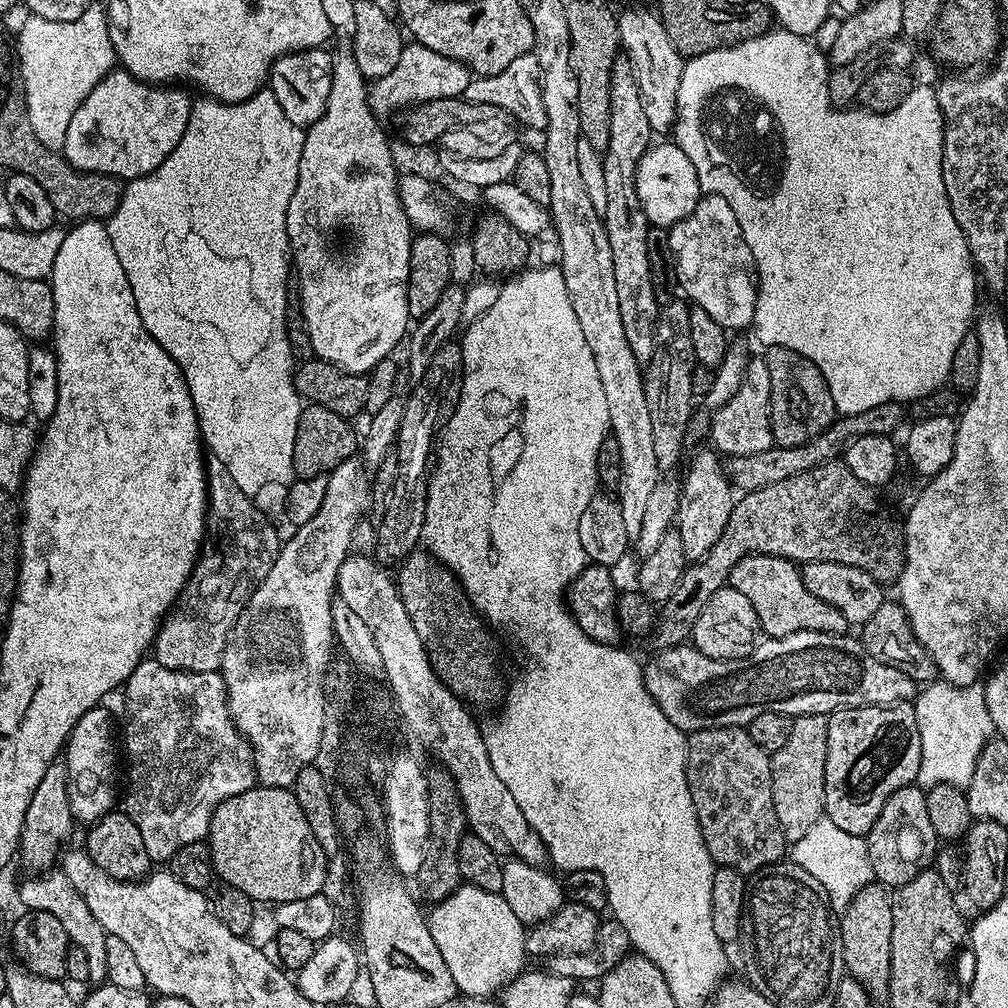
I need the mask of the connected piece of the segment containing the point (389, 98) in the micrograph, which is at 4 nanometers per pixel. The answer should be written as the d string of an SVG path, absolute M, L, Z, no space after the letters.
M408 42L402 50L402 58L398 58L398 66L394 66L394 70L380 80L371 81L368 104L377 117L385 118L391 112L399 113L414 104L425 104L438 98L463 97L466 86L473 78L473 73L462 62L446 58L421 44Z

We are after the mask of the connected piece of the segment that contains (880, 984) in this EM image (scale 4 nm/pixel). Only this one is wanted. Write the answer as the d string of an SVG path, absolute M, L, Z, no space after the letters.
M879 882L866 885L838 916L840 960L847 975L856 979L872 1002L888 999L890 982L890 930L894 930L894 914L889 889Z

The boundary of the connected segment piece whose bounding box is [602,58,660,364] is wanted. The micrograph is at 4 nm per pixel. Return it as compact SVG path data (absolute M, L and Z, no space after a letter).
M618 58L610 74L610 142L602 153L606 174L606 210L602 214L606 238L610 238L610 254L614 254L614 284L618 286L618 308L622 328L630 350L641 364L653 356L656 345L656 324L659 316L659 295L652 281L646 210L638 198L636 175L638 162L654 143L654 133L642 106L642 94L634 78L632 63Z

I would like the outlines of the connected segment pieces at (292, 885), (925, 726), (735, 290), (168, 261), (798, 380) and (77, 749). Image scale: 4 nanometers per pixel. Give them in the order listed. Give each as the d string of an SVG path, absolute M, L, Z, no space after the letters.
M260 784L220 803L211 816L206 846L217 877L223 883L242 890L257 903L298 901L301 898L319 896L325 891L330 858L318 845L302 806L298 805L298 800L289 788L266 787Z
M937 678L919 689L914 707L922 742L922 758L915 783L925 790L939 784L967 789L974 778L978 754L982 754L994 736L983 687L956 688L947 680Z
M701 195L690 215L673 224L667 233L676 259L675 279L679 287L684 287L683 295L695 307L706 310L725 330L751 329L758 291L756 263L746 238L742 238L742 226L738 226L738 218L730 210L730 202L721 196Z
M271 90L256 92L240 104L223 104L221 100L211 98L197 99L190 110L190 122L186 122L186 134L182 134L182 142L170 150L162 166L124 184L118 210L106 221L114 254L118 254L122 270L126 270L130 290L134 290L134 302L138 306L142 326L146 326L149 334L172 355L184 375L190 398L194 402L203 447L225 464L226 471L230 473L230 478L234 478L238 490L250 497L255 497L256 492L271 484L287 485L294 476L294 438L302 411L302 397L296 391L294 357L288 341L290 249L286 234L286 210L290 206L290 197L294 195L294 186L298 186L298 162L302 162L304 133L305 129L294 126L294 122L282 114L282 106L278 106L278 98L274 98Z
M773 346L763 353L762 359L770 370L770 426L772 443L778 448L802 446L811 442L815 436L822 434L837 419L834 398L826 378L802 354L789 348Z
M104 706L91 708L86 714L82 714L82 718L78 718L78 726L74 726L68 736L66 745L72 819L79 823L81 820L84 826L95 824L118 804L116 771L119 768L121 771L122 768L122 756L118 751L118 724L112 721L112 716L106 709Z

